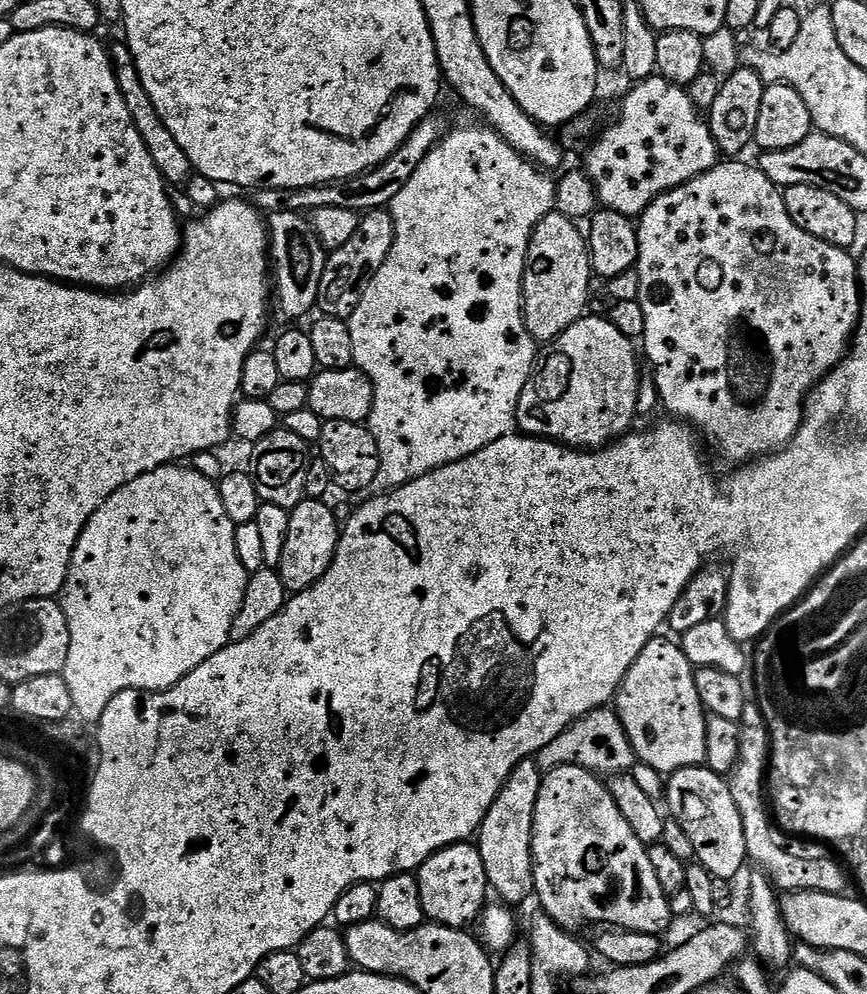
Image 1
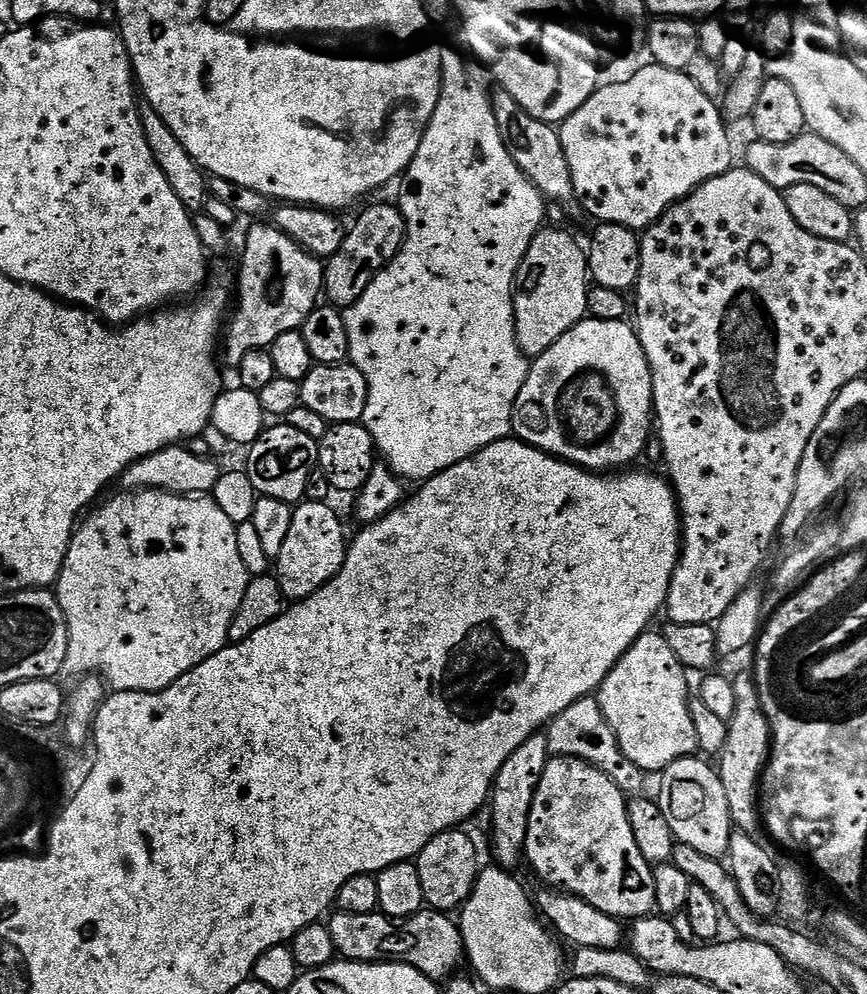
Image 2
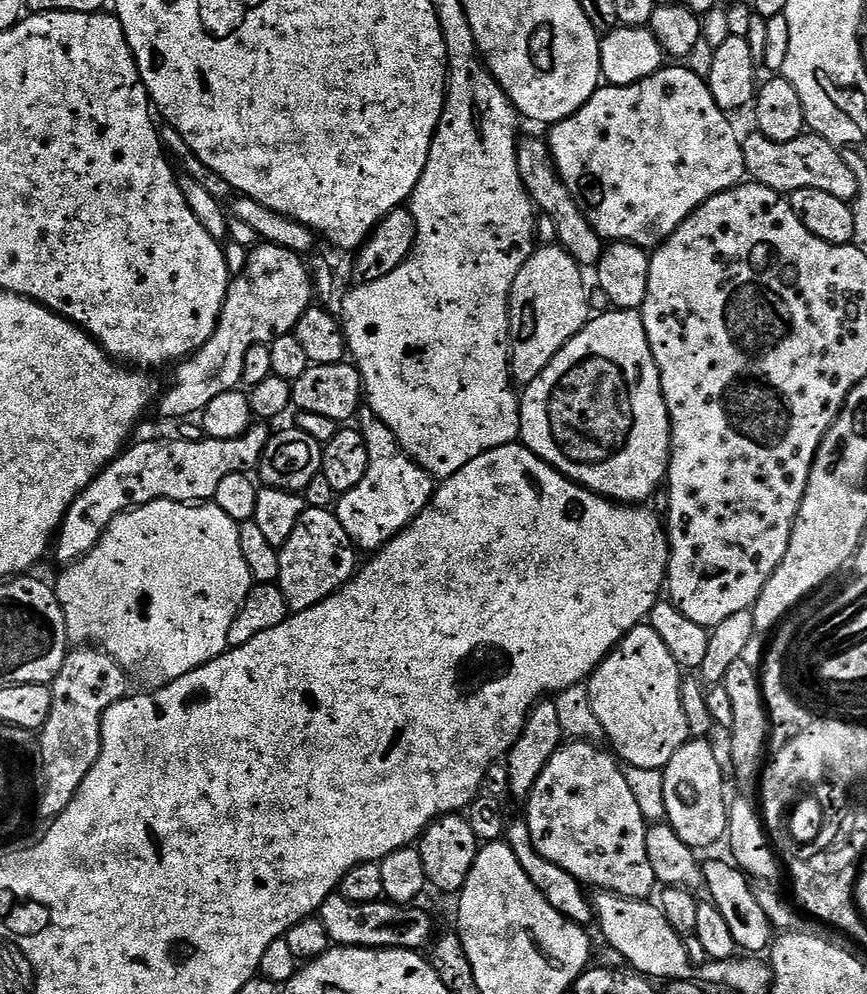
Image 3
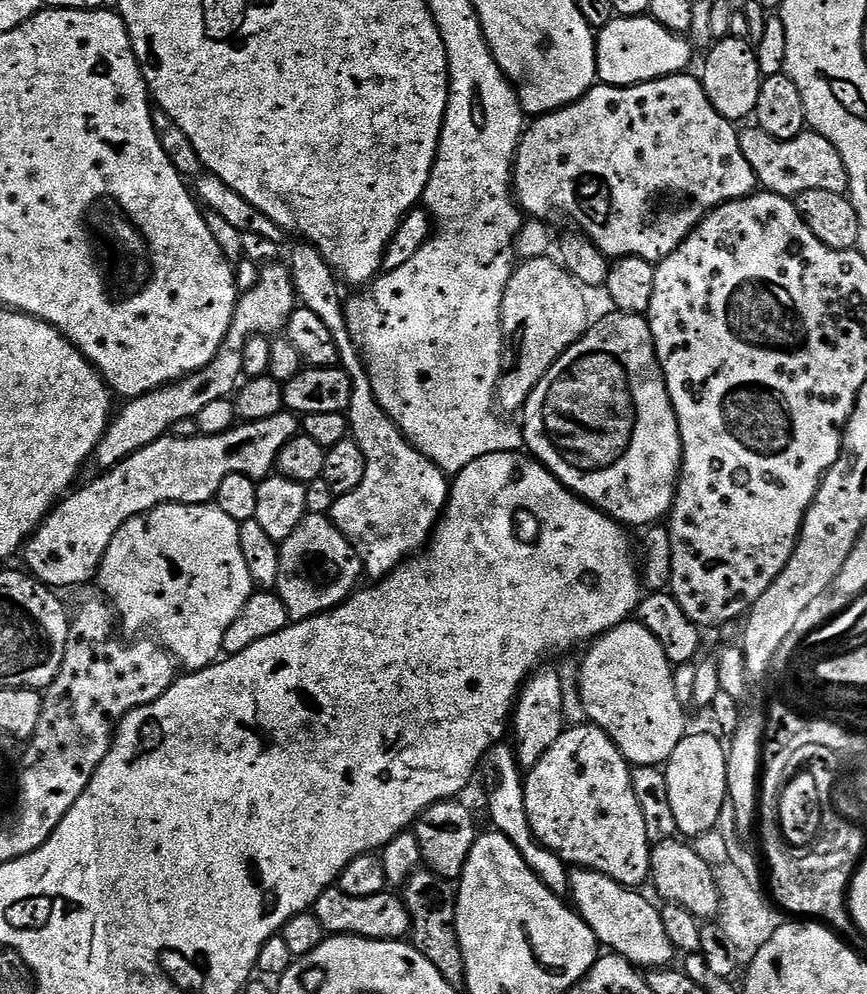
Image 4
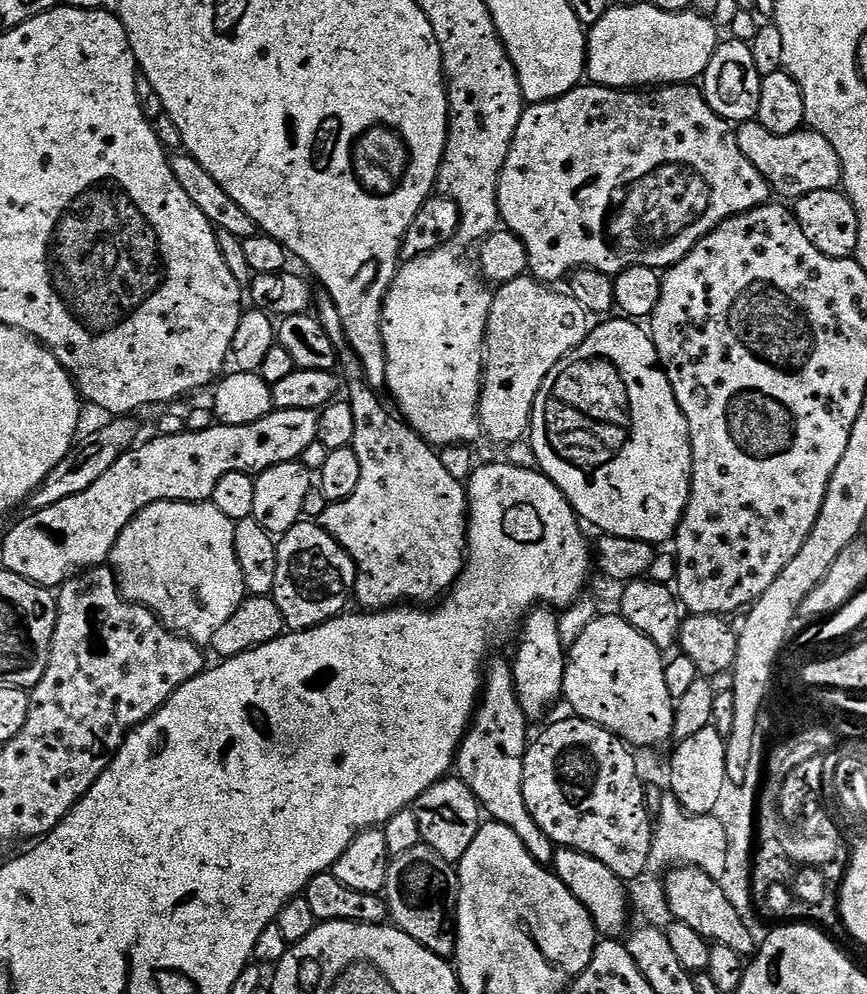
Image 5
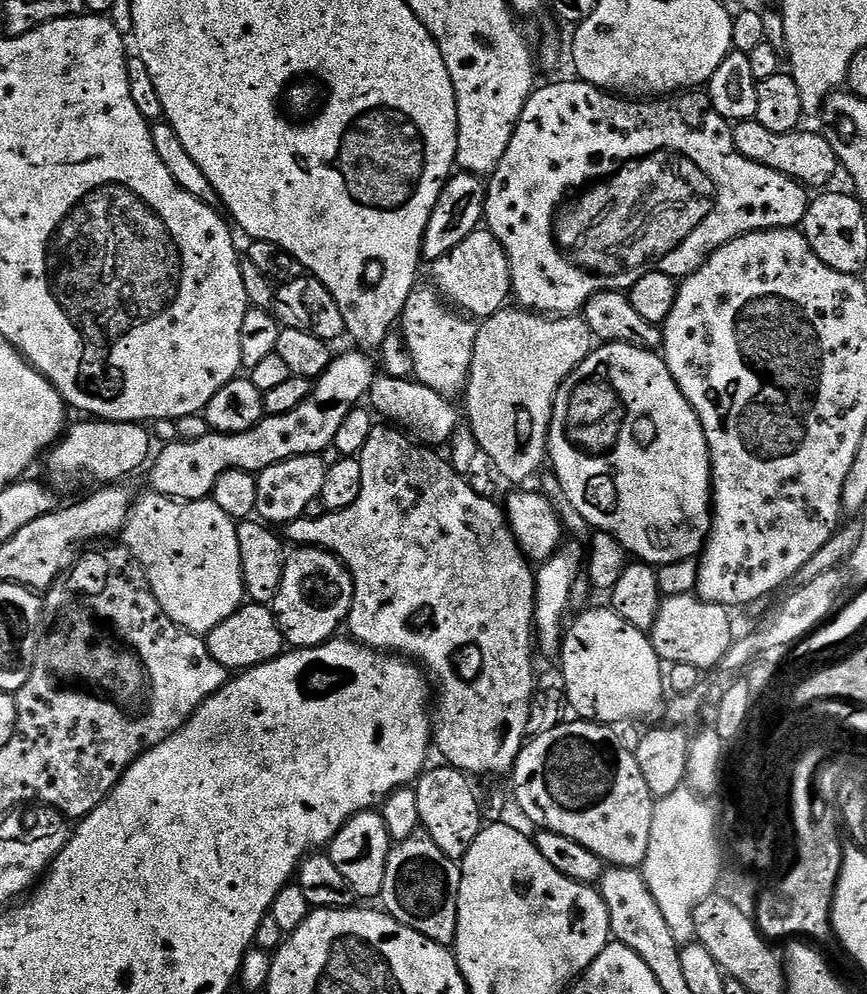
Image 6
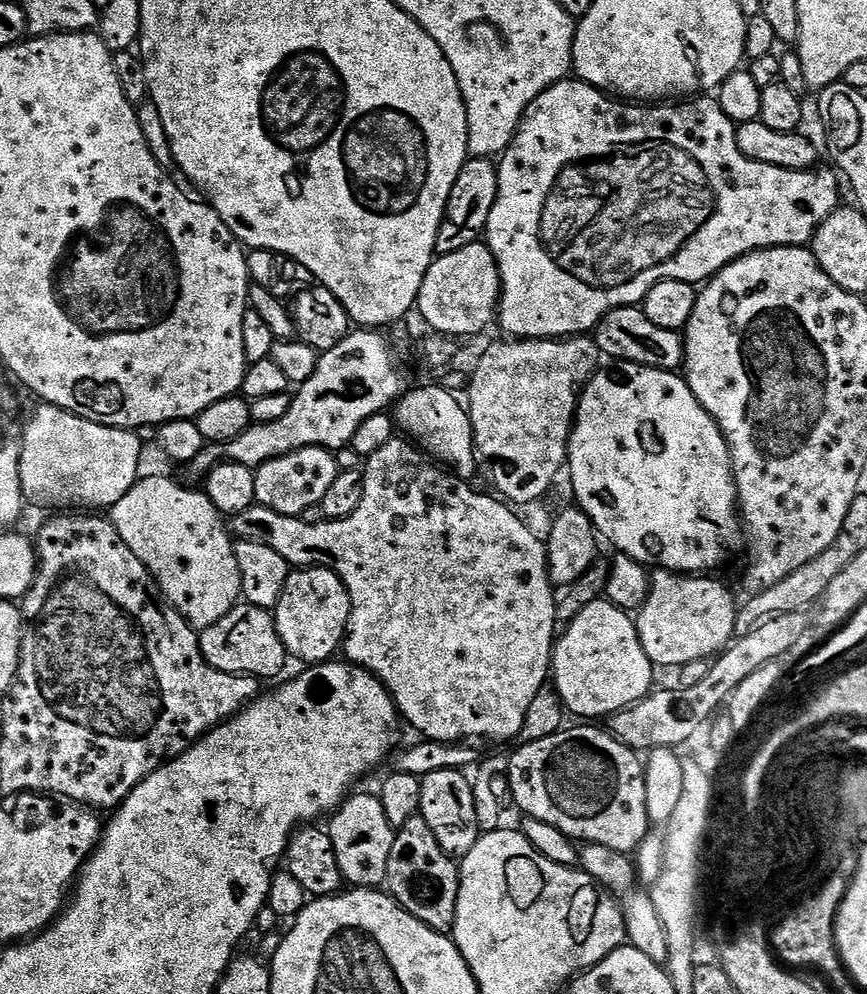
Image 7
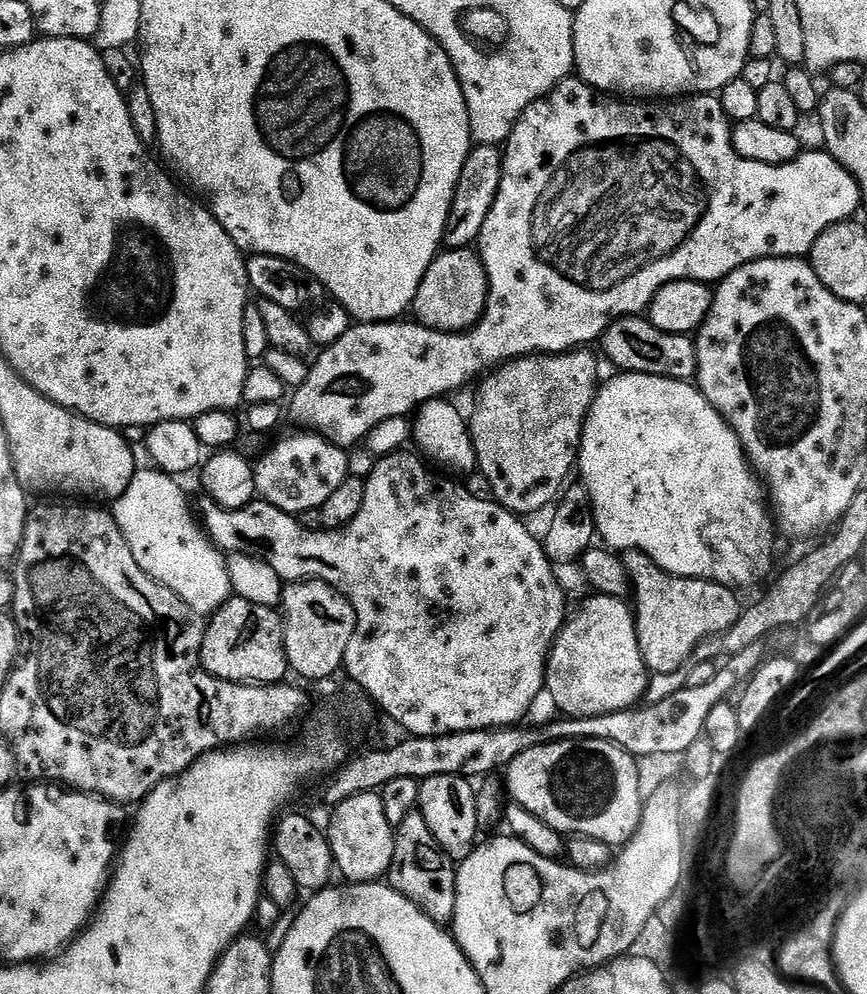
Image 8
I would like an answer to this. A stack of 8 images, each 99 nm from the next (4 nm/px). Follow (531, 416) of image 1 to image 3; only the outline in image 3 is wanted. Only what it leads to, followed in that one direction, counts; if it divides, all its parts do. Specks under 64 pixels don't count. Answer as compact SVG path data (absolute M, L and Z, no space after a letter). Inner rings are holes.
M636 310L607 311L601 316L593 315L589 319L588 325L578 334L574 334L574 338L570 338L570 342L566 342L566 346L562 346L562 350L558 350L558 354L554 354L550 366L546 366L546 370L542 370L542 374L538 374L538 378L534 378L534 382L530 382L523 389L524 396L522 392L519 397L519 439L524 447L530 449L538 459L544 460L552 468L557 468L561 474L574 481L575 484L579 484L580 487L589 488L597 496L602 496L606 500L636 506L641 502L648 502L648 499L659 488L661 491L662 485L665 483L668 474L668 456L672 452L672 423L668 417L668 407L662 394L660 371L656 365L654 354L650 350L650 342L646 338L643 315Z

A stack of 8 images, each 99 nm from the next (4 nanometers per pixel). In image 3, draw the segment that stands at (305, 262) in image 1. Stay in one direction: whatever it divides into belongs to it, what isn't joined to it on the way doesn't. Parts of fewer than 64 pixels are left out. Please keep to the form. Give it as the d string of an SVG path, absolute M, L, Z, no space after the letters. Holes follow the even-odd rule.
M261 242L248 252L248 261L242 274L231 277L228 293L220 311L220 321L214 334L204 343L199 352L183 361L175 369L177 370L176 381L173 382L172 389L160 400L160 412L166 419L180 422L185 418L195 417L202 413L218 395L239 389L243 378L243 359L246 358L247 352L252 347L269 346L276 339L295 333L296 324L302 318L302 314L306 314L306 310L314 304L312 274L309 271L309 265L304 260L303 262L300 260L303 260L301 253L291 252L277 244Z

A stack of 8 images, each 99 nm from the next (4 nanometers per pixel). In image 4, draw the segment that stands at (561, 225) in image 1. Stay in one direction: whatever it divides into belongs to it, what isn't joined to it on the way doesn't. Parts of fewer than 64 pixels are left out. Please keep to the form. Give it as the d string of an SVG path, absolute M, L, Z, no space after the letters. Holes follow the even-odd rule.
M547 255L535 260L524 260L513 271L502 298L502 330L504 331L504 370L496 384L496 398L505 413L519 413L530 398L534 386L554 366L554 362L575 340L580 339L590 327L588 320L588 300L585 289L577 284L564 265Z

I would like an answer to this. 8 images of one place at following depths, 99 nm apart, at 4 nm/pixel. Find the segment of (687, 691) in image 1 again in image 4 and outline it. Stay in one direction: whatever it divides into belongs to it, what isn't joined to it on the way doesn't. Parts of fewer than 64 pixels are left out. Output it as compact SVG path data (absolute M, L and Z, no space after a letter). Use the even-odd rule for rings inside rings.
M625 622L604 633L588 650L588 657L578 671L581 700L585 704L587 719L616 743L629 765L667 765L674 750L678 750L678 742L682 742L686 734L686 708L678 702L678 694L674 694L674 665L666 658L658 638L654 638L654 634L650 634L642 623Z

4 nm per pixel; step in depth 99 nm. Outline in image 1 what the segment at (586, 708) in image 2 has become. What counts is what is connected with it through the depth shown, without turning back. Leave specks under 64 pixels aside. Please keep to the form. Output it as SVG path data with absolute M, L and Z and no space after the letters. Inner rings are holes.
M608 706L572 721L570 727L554 738L549 745L544 746L534 759L540 770L546 774L564 765L574 765L599 776L625 775L638 762L620 716Z

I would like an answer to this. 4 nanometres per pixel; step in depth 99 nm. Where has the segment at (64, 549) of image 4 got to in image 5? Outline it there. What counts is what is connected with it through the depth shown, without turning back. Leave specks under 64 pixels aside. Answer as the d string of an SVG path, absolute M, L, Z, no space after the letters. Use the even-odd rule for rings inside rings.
M274 410L266 418L250 426L226 426L216 422L212 428L201 433L188 431L173 437L157 435L149 444L141 443L117 458L114 466L82 494L66 498L49 508L39 509L36 516L28 516L20 521L8 534L4 544L4 556L8 559L7 571L39 584L41 589L56 590L81 570L91 570L103 565L111 557L122 530L141 510L163 500L191 500L193 502L211 501L214 488L222 477L231 472L259 474L270 466L285 464L291 460L299 461L304 451L316 440L316 429L312 423L313 413L302 410Z

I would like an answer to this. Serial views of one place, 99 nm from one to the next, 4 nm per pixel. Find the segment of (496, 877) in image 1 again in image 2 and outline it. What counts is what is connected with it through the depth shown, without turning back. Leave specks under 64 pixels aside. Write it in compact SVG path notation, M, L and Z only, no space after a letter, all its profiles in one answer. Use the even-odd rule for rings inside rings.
M537 734L526 738L526 742L522 742L522 746L518 746L518 750L502 762L502 770L498 770L490 796L492 852L496 855L495 863L503 869L516 870L525 859L524 843L526 830L530 826L530 806L534 806L534 794L538 790L538 782L542 782L549 759L547 738L544 734Z

